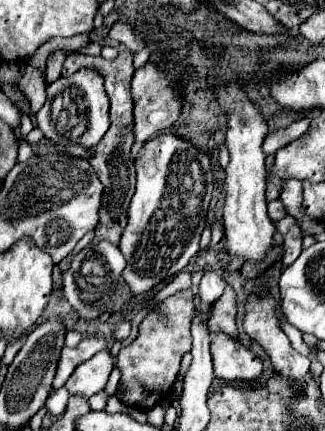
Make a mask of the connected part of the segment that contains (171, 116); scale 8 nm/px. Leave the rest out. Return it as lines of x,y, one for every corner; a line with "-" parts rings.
145,63
139,71
135,71
133,81
131,81
131,95
133,95
133,134
135,142
131,148
131,156
136,159
141,145
149,139
153,139
155,135
161,133
161,129
171,127
179,113
181,113
181,99
171,83
171,79
167,79
165,73
161,73
153,63

